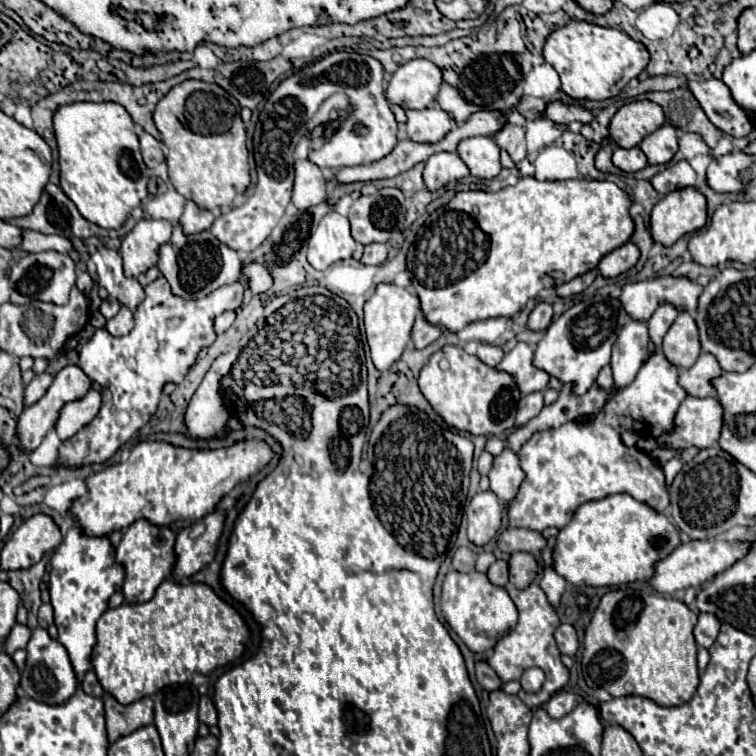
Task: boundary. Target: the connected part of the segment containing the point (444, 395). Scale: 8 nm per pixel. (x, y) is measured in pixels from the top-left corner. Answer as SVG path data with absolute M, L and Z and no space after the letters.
M445 345L443 349L439 349L437 353L429 357L429 363L421 369L421 375L419 375L419 389L423 397L431 403L435 413L441 415L447 425L459 431L469 431L473 435L497 435L499 437L507 429L515 427L515 407L521 395L511 375L485 365L479 357L465 353L457 345Z

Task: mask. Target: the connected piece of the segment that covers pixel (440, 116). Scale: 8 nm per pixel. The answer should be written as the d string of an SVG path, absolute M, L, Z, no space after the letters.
M441 107L407 111L407 135L417 143L437 143L451 129L451 117Z

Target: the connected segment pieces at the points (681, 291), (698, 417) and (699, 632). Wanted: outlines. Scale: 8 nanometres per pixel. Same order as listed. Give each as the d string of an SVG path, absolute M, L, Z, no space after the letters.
M657 277L623 285L619 301L633 321L647 323L657 305L671 303L681 309L695 309L699 295L701 287L685 277Z
M685 397L675 413L673 431L657 437L659 447L685 449L713 447L723 425L723 409L715 397Z
M699 613L699 621L695 625L695 641L697 645L709 649L713 645L713 641L717 639L721 623L717 621L717 617L713 617L711 613Z

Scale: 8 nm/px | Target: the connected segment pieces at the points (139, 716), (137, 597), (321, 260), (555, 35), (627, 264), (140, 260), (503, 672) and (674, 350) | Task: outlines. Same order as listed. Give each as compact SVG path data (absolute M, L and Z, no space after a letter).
M105 693L103 701L109 741L117 741L119 737L133 733L135 729L153 723L153 701L149 697L143 697L141 701L135 701L131 705L121 705L109 693Z
M139 519L125 529L123 539L115 549L115 559L125 569L125 581L121 587L125 603L137 605L153 597L159 583L171 575L171 569L175 565L173 545L175 545L175 533L169 527L155 527L149 521Z
M333 211L333 213L327 213L312 231L309 237L307 259L315 269L323 271L335 261L351 259L351 253L355 251L356 244L357 242L349 233L347 217Z
M569 21L565 27L555 29L547 37L543 57L557 69L561 77L561 89L571 99L615 97L649 63L649 53L643 43L633 41L621 29L601 27L587 21Z
M627 241L625 245L621 245L621 247L617 247L615 251L607 253L607 255L599 261L597 269L599 269L599 273L601 273L603 277L617 277L617 275L621 275L623 271L631 269L631 267L637 263L637 259L639 259L639 249L637 249L637 245L635 245L633 241Z
M141 219L137 225L125 235L121 243L123 271L127 277L137 277L145 273L149 267L157 265L157 251L163 243L171 239L171 223L157 219Z
M533 581L525 589L513 589L511 587L509 595L511 595L513 603L519 609L519 623L509 635L505 635L505 637L501 637L501 641L497 641L491 655L487 657L487 663L495 669L495 673L499 675L501 681L519 681L525 669L541 667L545 671L545 677L547 677L543 689L539 693L535 693L535 695L529 695L525 691L517 693L519 699L525 701L525 705L529 705L529 709L539 709L557 691L561 691L569 683L569 669L561 663L561 653L559 653L555 637L553 637L553 633L555 633L555 629L559 625L559 619L557 619L557 613L547 603L547 597L545 597L545 593L543 593L543 589L539 587L537 581Z
M681 313L675 323L671 325L671 329L667 331L663 345L661 345L665 357L669 359L671 365L679 367L679 369L687 369L691 367L699 353L699 333L697 333L697 325L693 321L693 317L689 313Z

